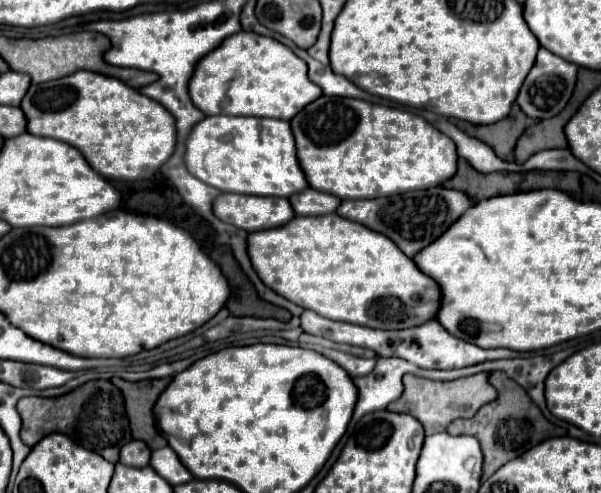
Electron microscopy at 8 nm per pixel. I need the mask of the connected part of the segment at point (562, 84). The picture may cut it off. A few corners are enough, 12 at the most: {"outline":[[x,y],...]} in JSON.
{"outline":[[541,47],[517,103],[533,119],[565,109],[577,65]]}

